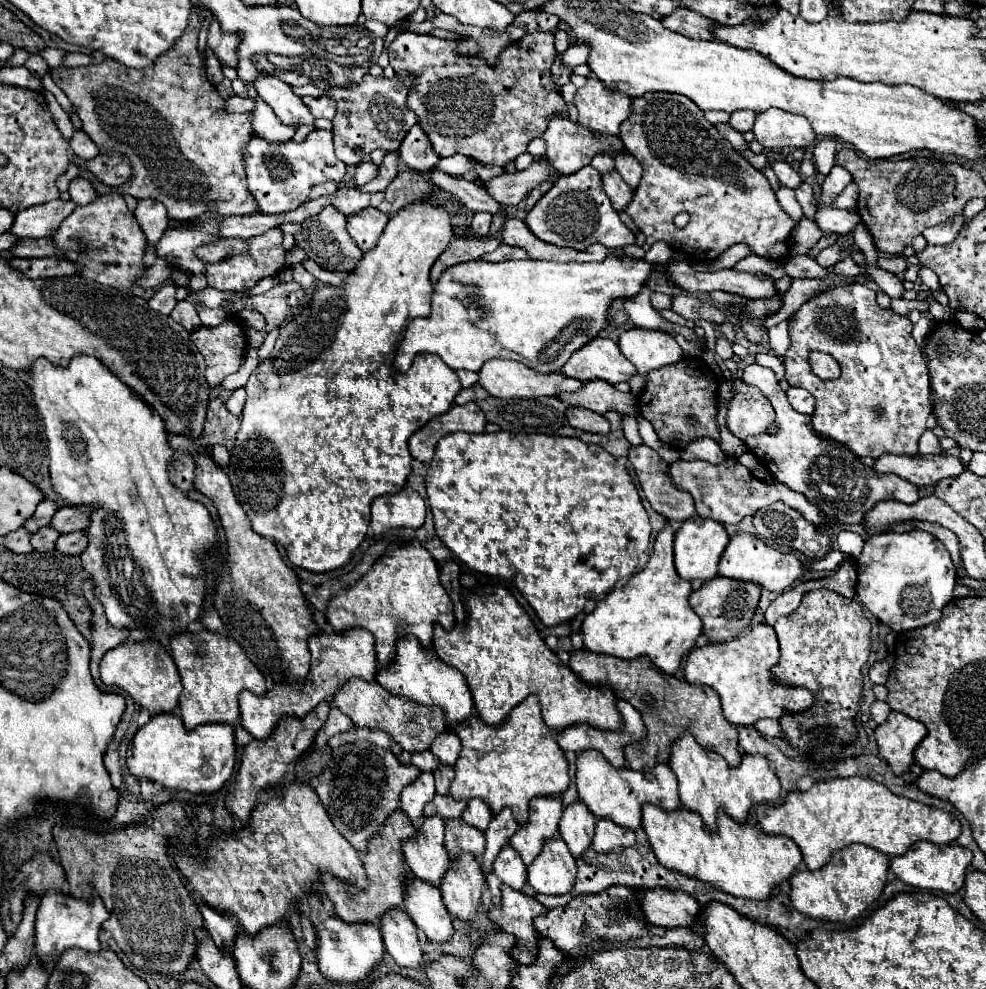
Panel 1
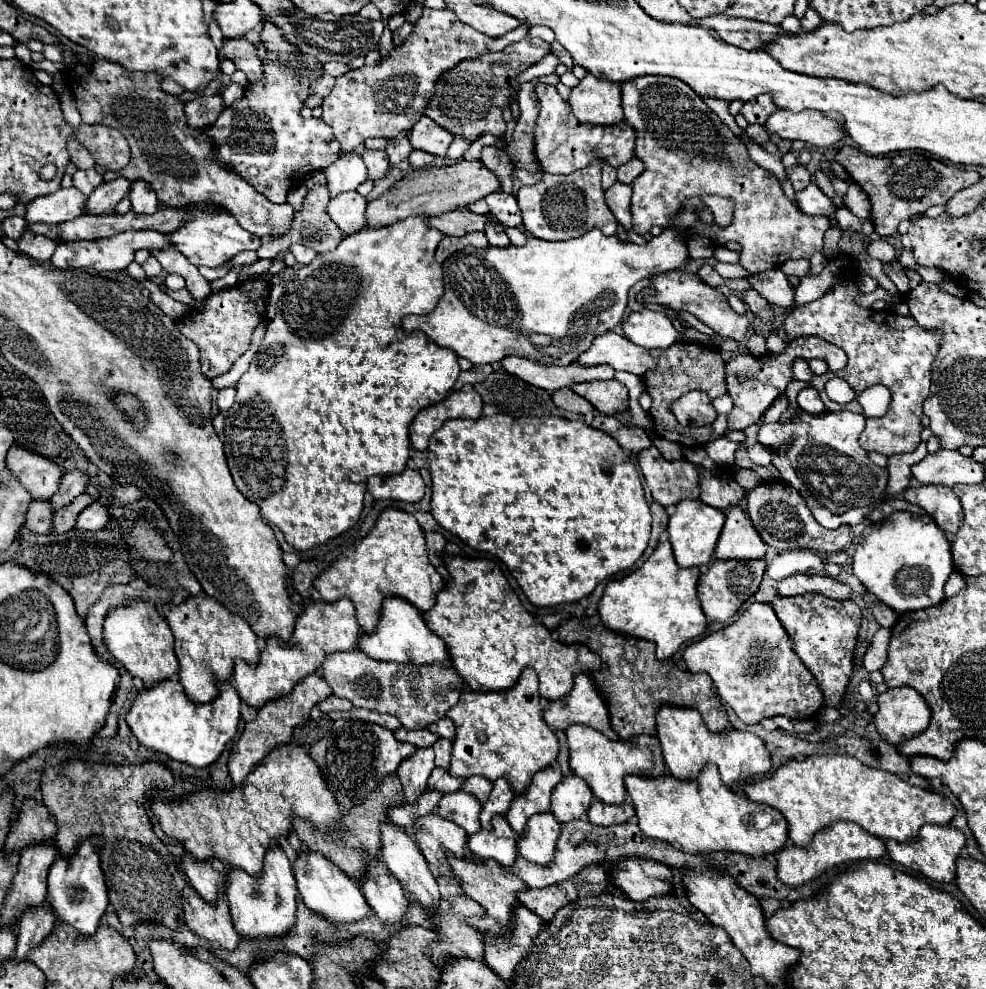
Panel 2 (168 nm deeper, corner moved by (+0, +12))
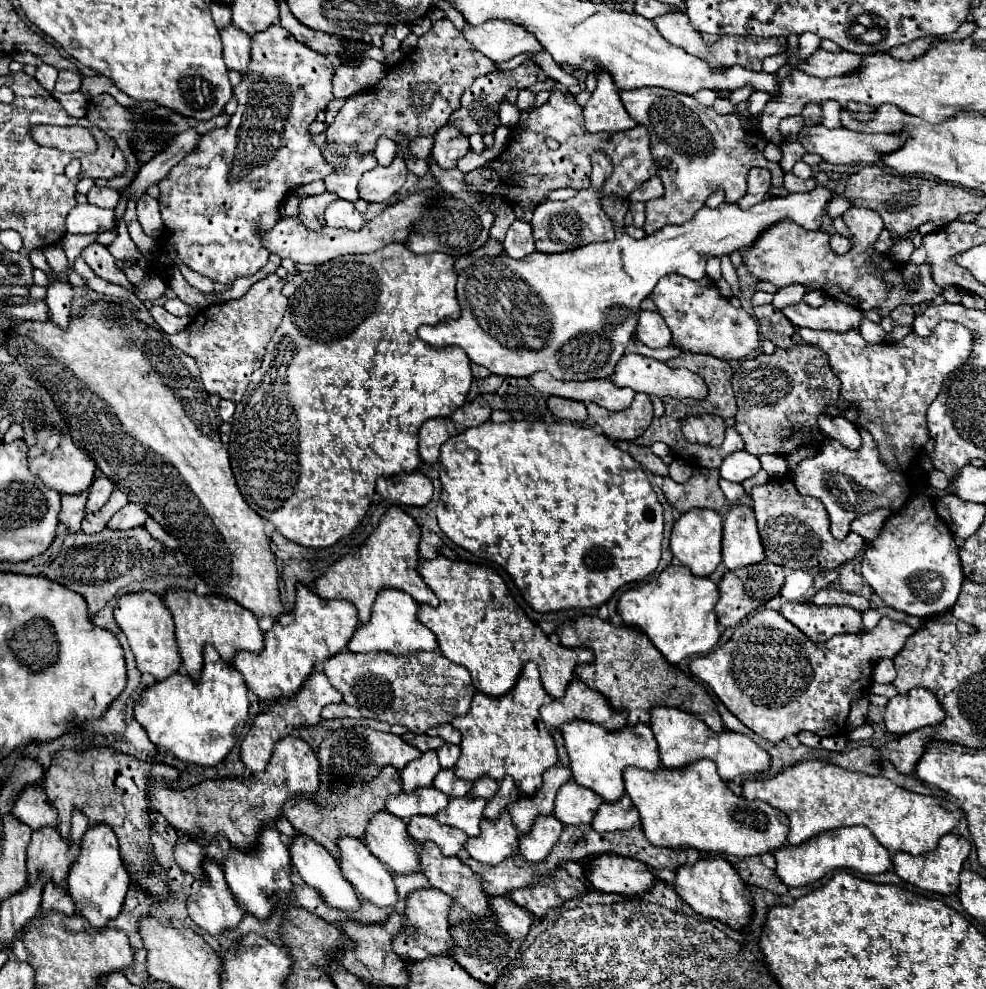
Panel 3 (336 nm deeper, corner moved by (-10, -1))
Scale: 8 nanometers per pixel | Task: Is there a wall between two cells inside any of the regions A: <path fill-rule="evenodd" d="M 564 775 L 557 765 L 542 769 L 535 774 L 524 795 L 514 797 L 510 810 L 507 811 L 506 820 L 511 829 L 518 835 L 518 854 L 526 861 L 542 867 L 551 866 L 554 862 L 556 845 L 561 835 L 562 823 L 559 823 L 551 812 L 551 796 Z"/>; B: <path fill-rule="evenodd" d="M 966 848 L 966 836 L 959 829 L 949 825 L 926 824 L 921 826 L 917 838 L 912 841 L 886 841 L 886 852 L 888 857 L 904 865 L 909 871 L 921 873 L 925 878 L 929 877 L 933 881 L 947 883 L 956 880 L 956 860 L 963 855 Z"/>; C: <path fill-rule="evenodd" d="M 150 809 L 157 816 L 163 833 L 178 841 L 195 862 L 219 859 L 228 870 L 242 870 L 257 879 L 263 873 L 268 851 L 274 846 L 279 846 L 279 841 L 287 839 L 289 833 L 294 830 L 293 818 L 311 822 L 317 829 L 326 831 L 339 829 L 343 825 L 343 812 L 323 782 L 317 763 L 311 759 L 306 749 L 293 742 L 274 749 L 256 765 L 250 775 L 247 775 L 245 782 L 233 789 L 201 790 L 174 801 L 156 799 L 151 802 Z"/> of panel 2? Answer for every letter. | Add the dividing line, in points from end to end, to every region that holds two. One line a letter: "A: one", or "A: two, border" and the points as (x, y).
A: two, border (549, 812), (534, 814), (526, 823), (525, 832), (519, 837)
B: one
C: one

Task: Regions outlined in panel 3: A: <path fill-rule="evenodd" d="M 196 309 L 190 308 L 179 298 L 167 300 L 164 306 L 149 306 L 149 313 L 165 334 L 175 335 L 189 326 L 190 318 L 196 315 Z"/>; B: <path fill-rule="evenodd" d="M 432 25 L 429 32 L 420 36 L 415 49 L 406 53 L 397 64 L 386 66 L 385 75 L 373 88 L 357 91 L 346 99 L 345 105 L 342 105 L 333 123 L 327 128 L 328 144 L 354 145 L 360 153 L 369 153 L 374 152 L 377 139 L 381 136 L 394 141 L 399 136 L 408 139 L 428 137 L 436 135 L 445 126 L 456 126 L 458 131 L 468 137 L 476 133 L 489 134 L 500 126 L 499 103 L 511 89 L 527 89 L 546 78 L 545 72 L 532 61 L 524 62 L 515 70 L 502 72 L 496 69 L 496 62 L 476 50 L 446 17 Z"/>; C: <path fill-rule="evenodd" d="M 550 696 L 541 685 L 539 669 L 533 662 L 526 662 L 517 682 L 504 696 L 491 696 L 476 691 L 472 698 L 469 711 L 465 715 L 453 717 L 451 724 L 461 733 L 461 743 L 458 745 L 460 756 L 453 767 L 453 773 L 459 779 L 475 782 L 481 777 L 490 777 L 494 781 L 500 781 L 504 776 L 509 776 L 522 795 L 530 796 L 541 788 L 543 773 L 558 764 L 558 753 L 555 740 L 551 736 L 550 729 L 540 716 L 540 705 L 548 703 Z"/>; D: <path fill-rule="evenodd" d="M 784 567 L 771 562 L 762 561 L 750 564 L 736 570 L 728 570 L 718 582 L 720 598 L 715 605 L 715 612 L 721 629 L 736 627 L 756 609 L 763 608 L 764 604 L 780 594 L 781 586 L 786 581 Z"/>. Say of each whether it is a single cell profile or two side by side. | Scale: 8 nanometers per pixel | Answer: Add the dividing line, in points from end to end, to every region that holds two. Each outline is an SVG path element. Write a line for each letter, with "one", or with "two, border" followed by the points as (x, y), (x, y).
A: two, border (162, 307), (176, 316), (186, 315), (189, 318)
B: two, border (496, 69), (479, 75), (462, 92), (458, 107), (448, 118), (448, 125)
C: one
D: one

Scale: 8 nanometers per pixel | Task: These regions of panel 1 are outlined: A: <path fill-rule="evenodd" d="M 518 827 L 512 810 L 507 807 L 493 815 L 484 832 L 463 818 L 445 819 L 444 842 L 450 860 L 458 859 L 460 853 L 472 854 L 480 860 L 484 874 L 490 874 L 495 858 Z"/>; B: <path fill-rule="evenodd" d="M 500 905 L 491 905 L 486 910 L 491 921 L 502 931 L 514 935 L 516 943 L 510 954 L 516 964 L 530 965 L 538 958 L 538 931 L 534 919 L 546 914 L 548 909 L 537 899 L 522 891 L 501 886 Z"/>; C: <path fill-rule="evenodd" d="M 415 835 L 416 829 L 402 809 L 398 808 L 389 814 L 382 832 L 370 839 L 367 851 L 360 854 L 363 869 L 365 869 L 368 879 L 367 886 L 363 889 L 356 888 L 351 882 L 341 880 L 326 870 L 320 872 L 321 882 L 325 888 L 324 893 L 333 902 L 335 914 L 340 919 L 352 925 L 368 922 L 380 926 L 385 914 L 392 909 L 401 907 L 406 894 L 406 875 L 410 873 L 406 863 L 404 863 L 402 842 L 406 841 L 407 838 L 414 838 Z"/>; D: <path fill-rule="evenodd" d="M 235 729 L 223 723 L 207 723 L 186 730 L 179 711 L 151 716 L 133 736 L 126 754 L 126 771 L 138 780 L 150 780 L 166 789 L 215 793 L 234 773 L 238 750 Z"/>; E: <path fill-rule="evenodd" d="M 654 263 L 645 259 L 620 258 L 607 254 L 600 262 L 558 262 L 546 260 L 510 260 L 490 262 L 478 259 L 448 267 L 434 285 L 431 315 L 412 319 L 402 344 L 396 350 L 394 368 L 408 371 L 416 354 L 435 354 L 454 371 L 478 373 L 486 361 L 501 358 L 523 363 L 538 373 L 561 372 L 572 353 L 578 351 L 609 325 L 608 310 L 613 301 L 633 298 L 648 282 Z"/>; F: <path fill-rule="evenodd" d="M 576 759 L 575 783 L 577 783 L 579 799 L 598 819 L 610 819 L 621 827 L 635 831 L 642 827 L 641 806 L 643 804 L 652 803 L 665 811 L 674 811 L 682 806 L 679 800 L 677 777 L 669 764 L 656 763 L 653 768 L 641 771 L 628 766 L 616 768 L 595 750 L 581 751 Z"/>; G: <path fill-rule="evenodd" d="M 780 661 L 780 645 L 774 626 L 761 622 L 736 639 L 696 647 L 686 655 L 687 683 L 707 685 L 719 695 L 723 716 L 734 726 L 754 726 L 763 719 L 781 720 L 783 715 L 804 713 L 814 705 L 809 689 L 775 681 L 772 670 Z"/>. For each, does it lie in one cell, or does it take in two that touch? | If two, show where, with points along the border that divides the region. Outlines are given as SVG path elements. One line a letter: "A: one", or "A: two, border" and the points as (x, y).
A: two, border (484, 832), (484, 850), (480, 860)
B: one
C: one
D: one
E: one
F: one
G: one

